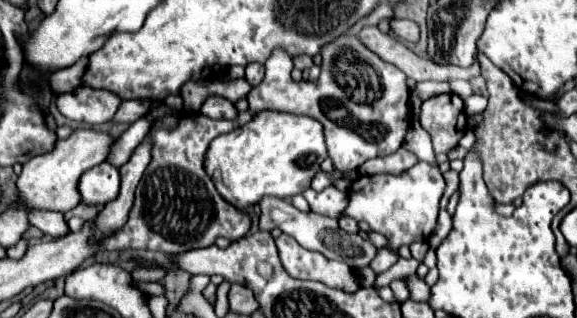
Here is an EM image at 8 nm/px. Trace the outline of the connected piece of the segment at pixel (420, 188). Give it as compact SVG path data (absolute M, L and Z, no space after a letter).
M419 162L403 174L373 174L373 176L359 176L349 188L349 202L347 208L339 216L351 216L357 222L367 222L375 232L383 234L389 240L389 248L377 252L371 260L371 268L375 274L385 272L397 262L397 248L409 246L413 242L425 242L435 224L439 214L439 200L445 192L445 180L439 168L429 166L427 162Z

